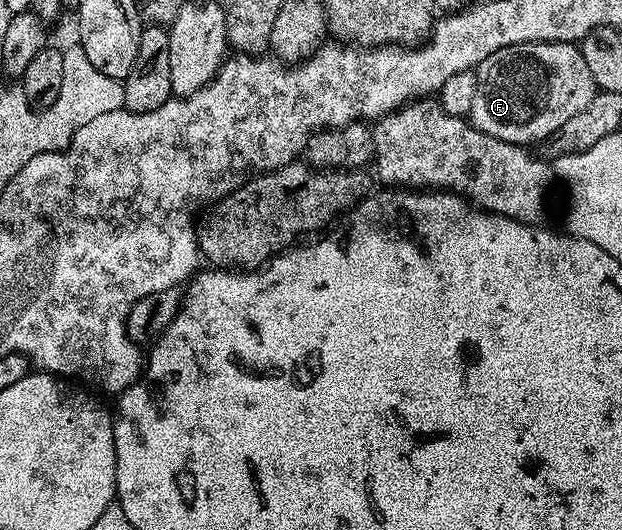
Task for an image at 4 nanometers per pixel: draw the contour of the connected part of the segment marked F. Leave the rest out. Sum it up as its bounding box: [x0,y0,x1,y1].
[468,43,596,145]

